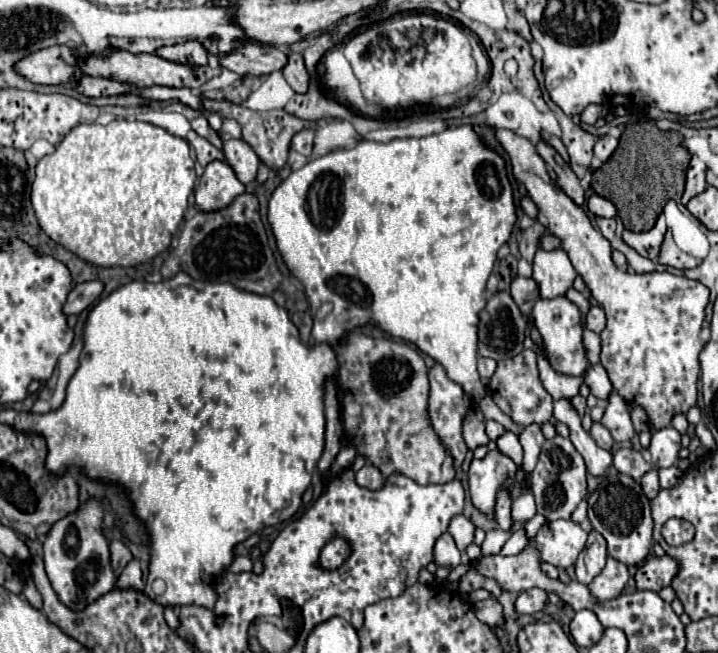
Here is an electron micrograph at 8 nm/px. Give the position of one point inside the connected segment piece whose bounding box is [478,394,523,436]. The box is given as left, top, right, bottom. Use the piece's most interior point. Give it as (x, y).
(491, 411)

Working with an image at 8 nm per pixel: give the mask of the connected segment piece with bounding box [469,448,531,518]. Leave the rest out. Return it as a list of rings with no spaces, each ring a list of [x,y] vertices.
[[[499,448],[489,450],[485,458],[473,458],[469,466],[469,496],[473,506],[483,512],[487,518],[495,518],[495,500],[497,494],[507,488],[511,498],[521,496],[523,480],[529,480],[531,474],[517,466],[509,456]]]

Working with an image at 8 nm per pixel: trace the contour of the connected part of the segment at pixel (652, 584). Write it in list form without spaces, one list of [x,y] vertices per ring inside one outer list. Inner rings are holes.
[[[671,556],[663,558],[647,558],[645,564],[637,570],[635,582],[639,590],[653,590],[659,592],[663,586],[669,586],[673,576],[677,574],[679,566]]]

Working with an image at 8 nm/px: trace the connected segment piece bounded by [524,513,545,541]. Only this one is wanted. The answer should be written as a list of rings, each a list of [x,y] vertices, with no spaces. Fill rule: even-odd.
[[[537,513],[531,520],[527,522],[527,525],[524,526],[524,530],[530,541],[533,541],[544,522],[545,517],[542,514]]]

